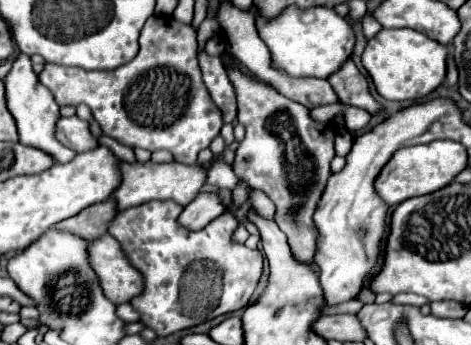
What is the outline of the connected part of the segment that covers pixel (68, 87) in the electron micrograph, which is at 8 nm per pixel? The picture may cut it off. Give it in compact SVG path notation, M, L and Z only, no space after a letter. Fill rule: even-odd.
M150 16L140 32L140 50L136 58L114 68L114 70L94 70L88 72L84 68L70 68L58 64L46 64L40 82L52 92L58 106L80 106L86 104L100 124L102 132L124 146L136 146L150 152L168 150L172 152L176 162L196 164L196 154L220 134L222 128L222 112L212 102L198 66L198 50L196 50L196 32L192 26L176 22L172 16Z

